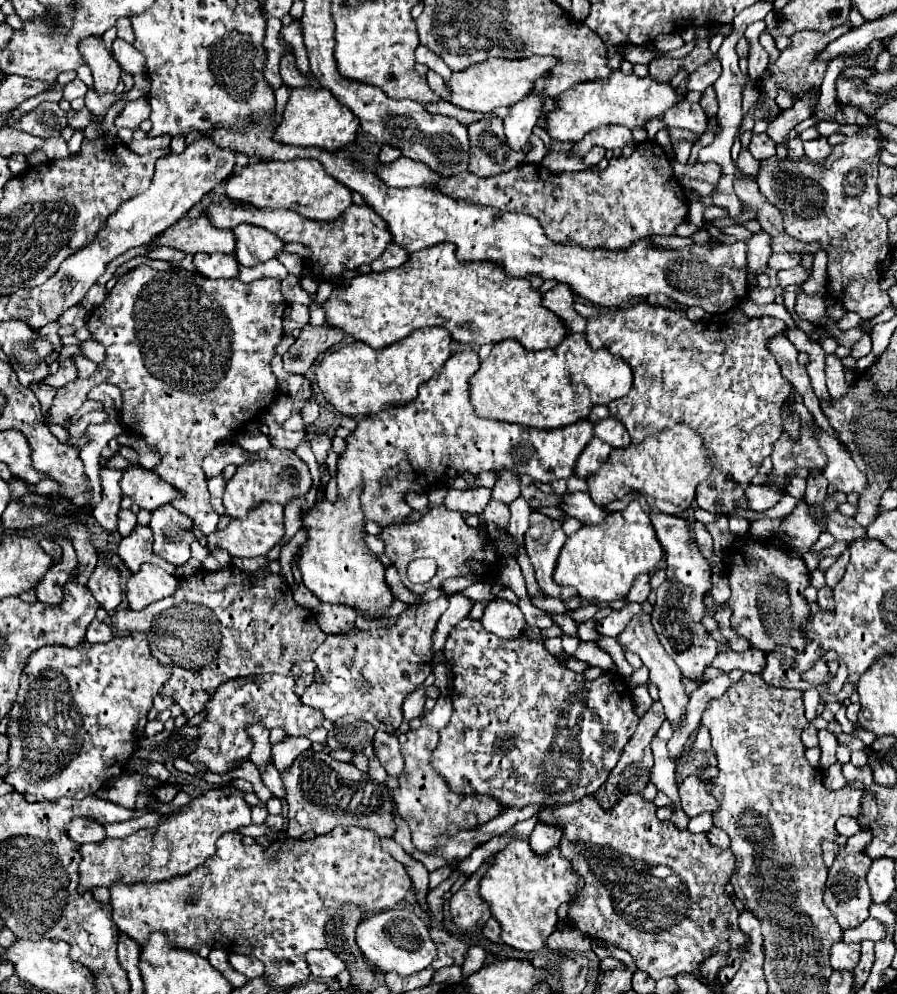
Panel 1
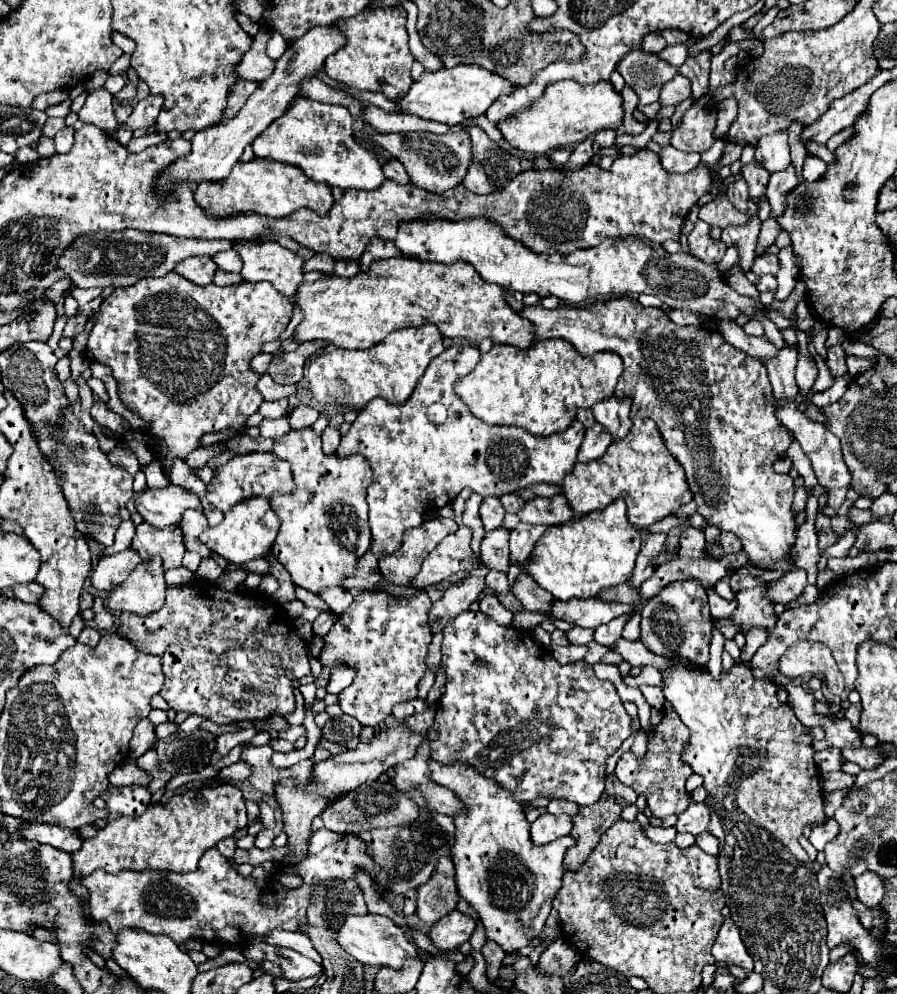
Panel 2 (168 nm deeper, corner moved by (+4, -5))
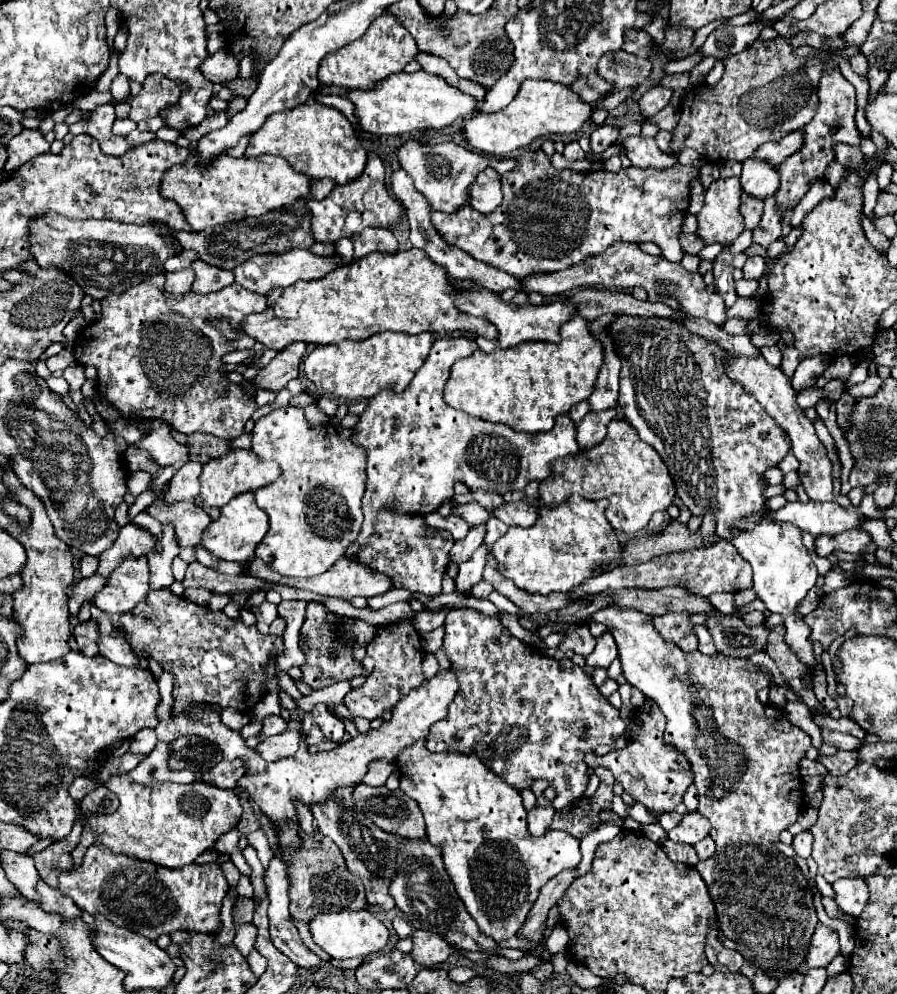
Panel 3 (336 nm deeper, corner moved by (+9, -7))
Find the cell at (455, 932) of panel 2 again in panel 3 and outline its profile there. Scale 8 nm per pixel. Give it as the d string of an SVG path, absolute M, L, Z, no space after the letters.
M415 930L413 936L413 950L411 950L411 958L423 966L423 968L437 968L441 966L449 954L451 954L451 946L449 942L435 934L435 932L425 932L425 930Z

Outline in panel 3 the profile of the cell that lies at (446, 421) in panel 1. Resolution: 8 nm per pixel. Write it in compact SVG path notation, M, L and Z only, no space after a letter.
M465 336L459 338L439 338L433 342L433 348L429 350L429 356L425 364L417 370L413 380L409 382L409 388L405 392L379 392L373 396L373 400L367 402L367 410L361 414L357 426L353 428L351 442L363 446L367 450L367 490L363 496L363 530L355 542L355 548L349 548L347 556L355 556L367 542L367 538L373 534L373 524L383 506L391 506L397 500L395 510L401 514L429 514L435 512L443 500L453 498L453 486L455 482L467 484L471 490L483 488L493 490L497 494L505 494L509 490L523 490L531 480L545 480L551 476L549 464L557 458L573 456L579 452L579 444L575 440L575 424L567 414L557 416L553 430L539 432L539 434L521 434L505 424L485 422L481 418L473 418L461 410L453 410L443 400L443 388L449 378L451 364L455 360L471 356L471 352L477 348L475 340L469 340Z

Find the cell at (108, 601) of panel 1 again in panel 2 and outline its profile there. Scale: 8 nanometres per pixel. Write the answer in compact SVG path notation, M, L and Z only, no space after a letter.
M94 598L94 622L100 630L112 630L114 628L114 616L106 610L106 602L102 598Z

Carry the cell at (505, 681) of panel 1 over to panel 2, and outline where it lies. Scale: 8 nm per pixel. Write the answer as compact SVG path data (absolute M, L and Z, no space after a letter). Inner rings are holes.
M482 612L458 614L442 634L446 688L436 710L436 722L428 732L432 760L440 764L466 762L484 778L508 790L518 802L534 798L564 798L580 806L598 802L606 780L606 760L632 734L632 718L626 714L614 684L610 680L598 680L592 666L584 660L568 666L558 664L552 654L532 638L532 632L498 626ZM552 764L554 770L558 766L560 774L564 774L564 778L558 778L558 784L548 778Z

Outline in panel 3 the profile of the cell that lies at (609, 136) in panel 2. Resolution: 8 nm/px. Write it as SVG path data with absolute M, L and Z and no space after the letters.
M603 124L593 130L591 134L591 154L601 154L605 148L615 144L619 138L619 128L611 124Z

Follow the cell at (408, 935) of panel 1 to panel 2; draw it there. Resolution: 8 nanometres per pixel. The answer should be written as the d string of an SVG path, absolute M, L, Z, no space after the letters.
M380 914L348 916L346 922L340 926L338 942L358 962L362 962L366 966L374 966L374 968L390 966L390 968L398 970L404 966L406 958L420 958L414 940L398 924L394 924L394 920L390 920L388 916L380 916Z

